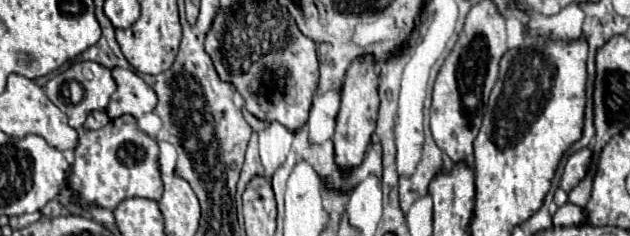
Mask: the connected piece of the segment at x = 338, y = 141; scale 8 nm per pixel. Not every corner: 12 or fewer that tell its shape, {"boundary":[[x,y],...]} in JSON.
{"boundary":[[356,59],[342,85],[336,165],[348,173],[378,119],[378,75]]}

